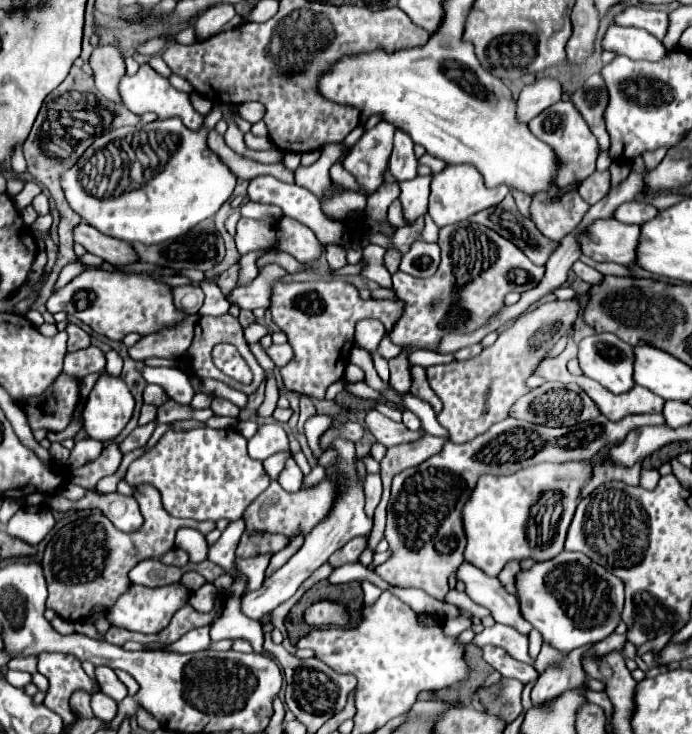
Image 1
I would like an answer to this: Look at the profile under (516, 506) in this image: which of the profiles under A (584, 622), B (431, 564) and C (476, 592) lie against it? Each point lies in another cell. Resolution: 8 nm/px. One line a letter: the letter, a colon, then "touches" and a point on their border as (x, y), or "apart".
A: touches (550, 558)
B: touches (503, 475)
C: touches (480, 569)

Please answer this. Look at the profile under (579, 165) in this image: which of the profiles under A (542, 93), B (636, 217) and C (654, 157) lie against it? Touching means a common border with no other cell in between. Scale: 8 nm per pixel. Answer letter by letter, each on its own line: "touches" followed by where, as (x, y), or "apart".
A: touches (543, 109)
B: apart
C: apart

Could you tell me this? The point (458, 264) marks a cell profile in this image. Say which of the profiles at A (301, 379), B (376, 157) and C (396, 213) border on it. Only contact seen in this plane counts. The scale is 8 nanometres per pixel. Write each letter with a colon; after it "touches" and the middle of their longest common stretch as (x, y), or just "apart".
A: touches (402, 314)
B: apart
C: apart

